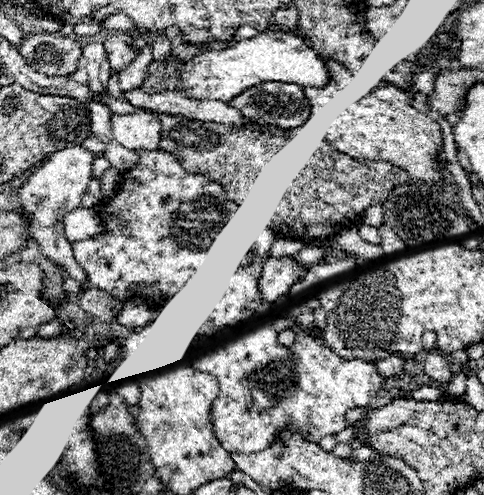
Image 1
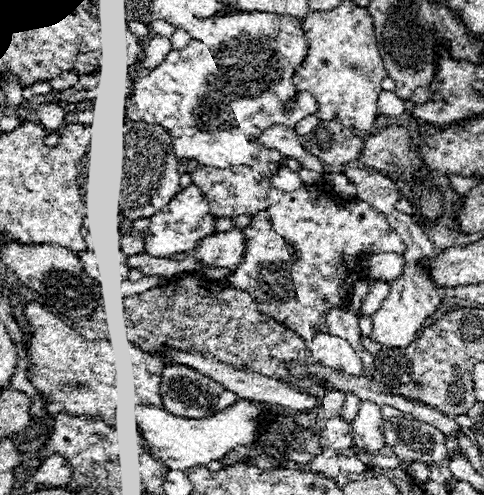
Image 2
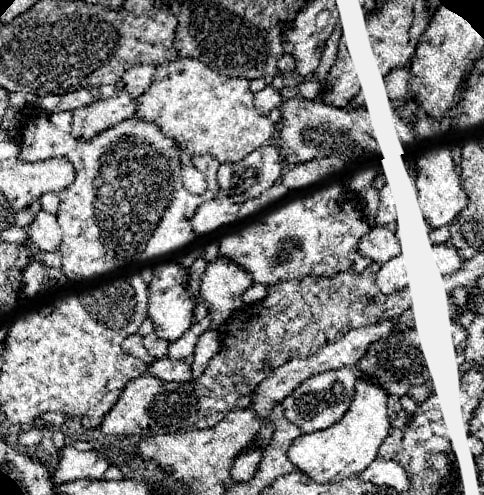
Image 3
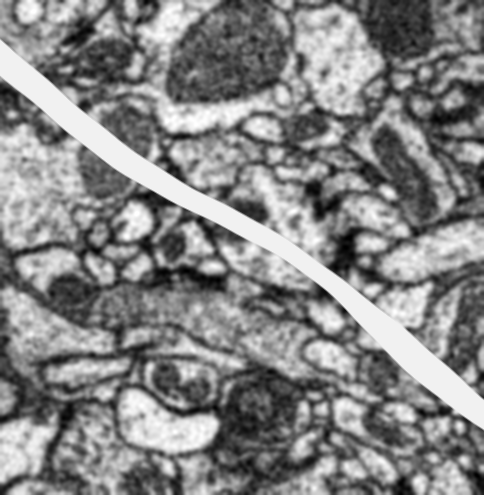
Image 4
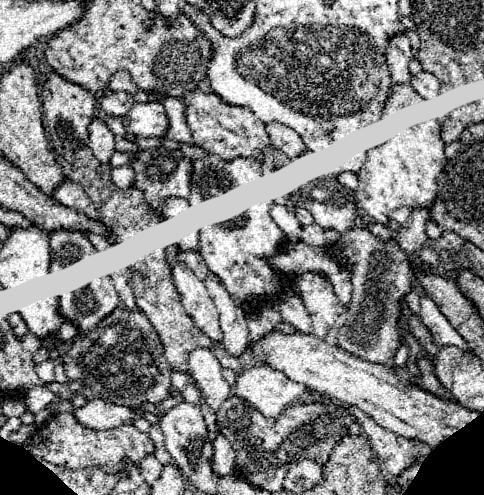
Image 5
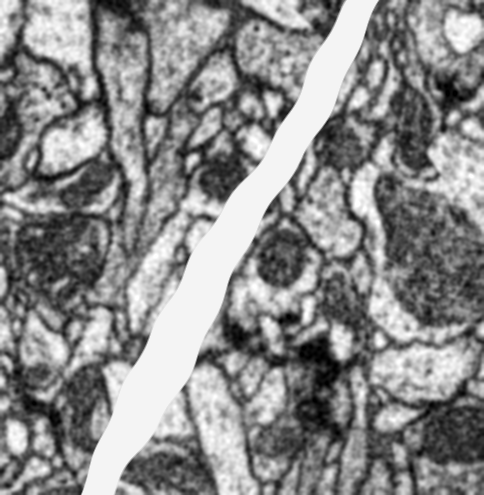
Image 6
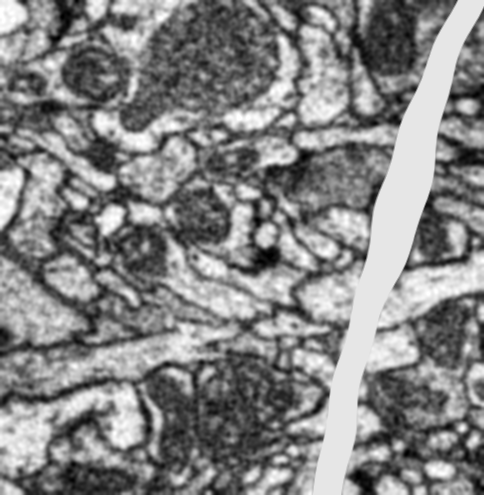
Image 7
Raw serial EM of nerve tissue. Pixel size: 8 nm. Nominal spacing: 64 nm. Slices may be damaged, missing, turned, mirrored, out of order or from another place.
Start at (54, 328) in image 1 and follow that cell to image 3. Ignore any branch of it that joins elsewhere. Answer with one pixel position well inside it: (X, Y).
(395, 88)

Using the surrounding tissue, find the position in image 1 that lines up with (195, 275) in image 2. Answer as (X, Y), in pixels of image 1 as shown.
(308, 238)

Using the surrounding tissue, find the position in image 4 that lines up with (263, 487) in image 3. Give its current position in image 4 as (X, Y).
(81, 397)

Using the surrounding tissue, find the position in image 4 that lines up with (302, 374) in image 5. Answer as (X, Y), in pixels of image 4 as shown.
(414, 276)

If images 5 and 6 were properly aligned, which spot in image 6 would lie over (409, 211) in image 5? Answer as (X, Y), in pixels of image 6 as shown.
(396, 401)

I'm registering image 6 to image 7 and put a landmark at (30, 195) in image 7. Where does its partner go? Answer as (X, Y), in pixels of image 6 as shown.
(290, 40)

